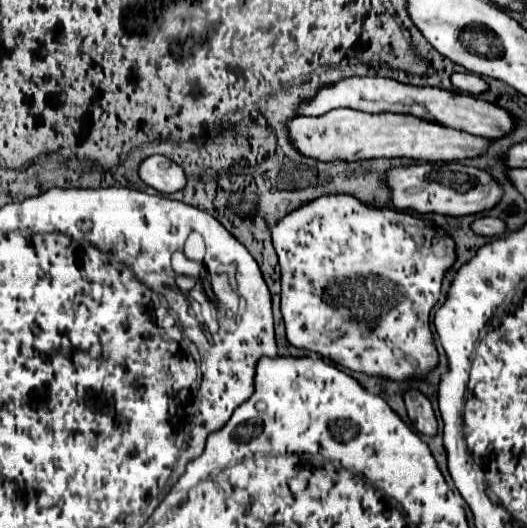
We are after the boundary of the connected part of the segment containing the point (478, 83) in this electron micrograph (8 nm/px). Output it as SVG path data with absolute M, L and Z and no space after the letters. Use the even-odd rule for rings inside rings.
M454 73L452 83L454 87L470 95L482 95L484 91L488 91L488 83L480 75L474 75L474 73Z

